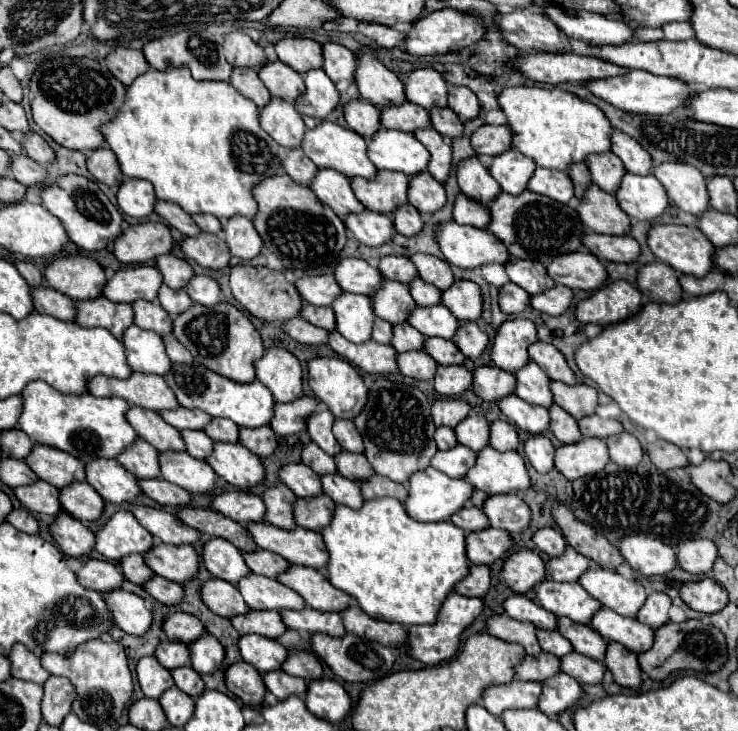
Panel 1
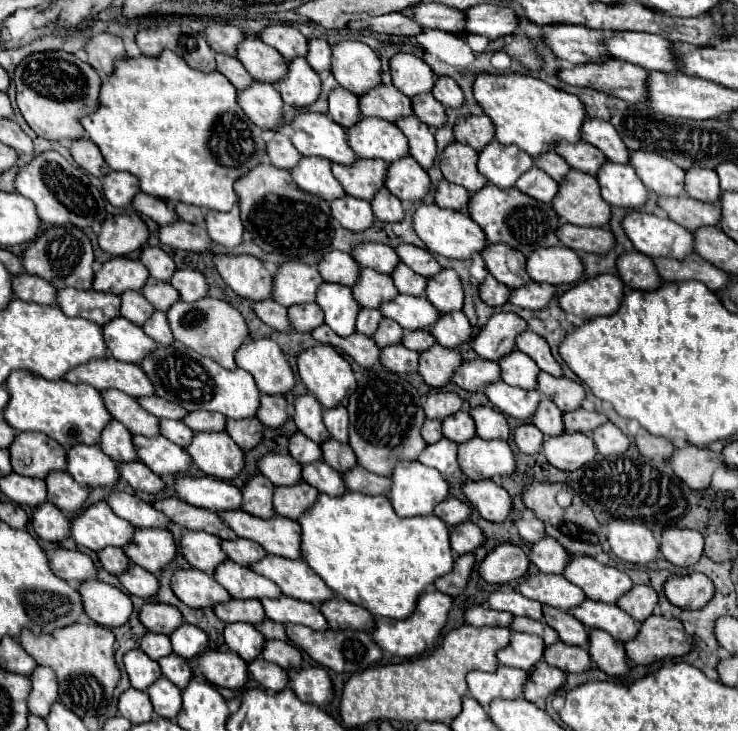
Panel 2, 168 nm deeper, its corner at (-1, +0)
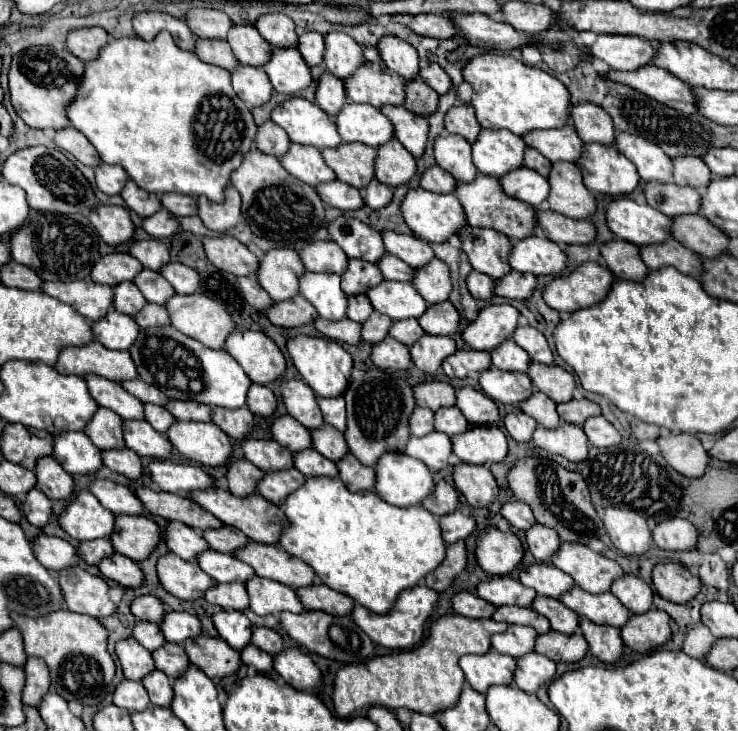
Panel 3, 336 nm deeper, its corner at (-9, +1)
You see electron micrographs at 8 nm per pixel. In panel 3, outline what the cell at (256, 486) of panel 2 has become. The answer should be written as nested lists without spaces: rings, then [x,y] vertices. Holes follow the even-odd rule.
[[[234,459],[228,463],[228,471],[226,471],[228,491],[238,497],[254,493],[258,477],[262,477],[262,471],[246,459]]]

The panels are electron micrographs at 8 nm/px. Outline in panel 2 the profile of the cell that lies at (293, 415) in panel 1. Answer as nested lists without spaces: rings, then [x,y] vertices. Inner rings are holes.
[[[264,396],[260,398],[260,408],[258,408],[258,420],[264,426],[270,428],[280,428],[282,424],[288,422],[288,402],[284,396]]]

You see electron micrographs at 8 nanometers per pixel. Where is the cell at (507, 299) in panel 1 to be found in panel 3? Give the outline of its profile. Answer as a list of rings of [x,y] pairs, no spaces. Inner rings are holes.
[[[470,271],[470,275],[466,277],[466,287],[470,291],[470,295],[474,299],[492,299],[492,287],[494,287],[494,279],[484,275],[484,273],[478,273],[478,271]]]

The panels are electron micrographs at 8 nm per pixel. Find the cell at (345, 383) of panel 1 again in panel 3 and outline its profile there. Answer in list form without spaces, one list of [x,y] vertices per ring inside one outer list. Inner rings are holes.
[[[296,335],[288,339],[286,351],[302,375],[302,379],[312,387],[312,391],[318,397],[338,397],[344,393],[348,381],[350,381],[350,371],[352,371],[352,357],[340,347],[340,343],[330,341],[326,337],[308,337],[308,335]]]

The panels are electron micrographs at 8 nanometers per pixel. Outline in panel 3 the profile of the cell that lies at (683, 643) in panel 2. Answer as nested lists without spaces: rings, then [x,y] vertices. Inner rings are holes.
[[[650,609],[642,615],[630,615],[620,629],[620,637],[632,651],[648,653],[672,637],[668,621],[670,617],[666,617],[666,613],[660,609]]]

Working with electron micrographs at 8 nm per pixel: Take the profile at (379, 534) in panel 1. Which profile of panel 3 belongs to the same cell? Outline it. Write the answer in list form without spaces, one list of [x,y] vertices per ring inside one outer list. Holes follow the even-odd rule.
[[[308,477],[302,487],[280,503],[288,525],[284,525],[278,545],[312,567],[316,577],[330,589],[352,597],[374,613],[388,613],[400,591],[416,587],[426,573],[444,559],[446,543],[440,535],[438,517],[420,505],[396,507],[382,501],[374,491],[348,491],[338,477]]]

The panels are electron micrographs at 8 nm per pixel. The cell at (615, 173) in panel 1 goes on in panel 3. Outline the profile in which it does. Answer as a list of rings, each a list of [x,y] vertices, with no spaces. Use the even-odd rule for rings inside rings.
[[[566,123],[560,129],[534,129],[522,135],[524,143],[540,151],[548,161],[572,161],[576,163],[584,143],[580,141],[572,123]]]

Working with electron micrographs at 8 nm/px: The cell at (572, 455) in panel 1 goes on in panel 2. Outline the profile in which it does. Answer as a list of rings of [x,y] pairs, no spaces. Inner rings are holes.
[[[564,432],[558,438],[546,438],[544,456],[546,460],[560,470],[578,470],[584,464],[592,462],[596,456],[596,444],[586,434]]]

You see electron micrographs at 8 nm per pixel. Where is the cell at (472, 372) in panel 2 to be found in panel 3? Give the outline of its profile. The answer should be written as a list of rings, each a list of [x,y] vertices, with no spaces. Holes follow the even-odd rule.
[[[462,349],[442,361],[442,371],[452,379],[464,379],[468,373],[480,373],[490,367],[490,353],[476,349]]]

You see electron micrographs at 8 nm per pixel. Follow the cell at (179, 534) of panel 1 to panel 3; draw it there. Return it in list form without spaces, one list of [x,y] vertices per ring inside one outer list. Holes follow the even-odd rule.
[[[92,479],[88,483],[88,491],[112,513],[128,513],[128,515],[144,515],[142,503],[134,497],[134,493],[108,479]]]

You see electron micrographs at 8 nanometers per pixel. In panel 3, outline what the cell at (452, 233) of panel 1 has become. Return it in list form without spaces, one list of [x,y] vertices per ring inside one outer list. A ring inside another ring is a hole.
[[[422,187],[408,189],[400,211],[412,233],[428,243],[444,243],[466,223],[458,197],[438,195]]]

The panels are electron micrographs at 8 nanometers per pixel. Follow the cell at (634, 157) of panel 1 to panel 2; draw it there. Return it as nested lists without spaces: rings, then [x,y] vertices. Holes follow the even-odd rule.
[[[588,118],[582,126],[584,142],[600,148],[610,162],[616,164],[630,164],[630,150],[622,142],[620,134],[610,126],[610,122],[602,122],[598,118]]]

